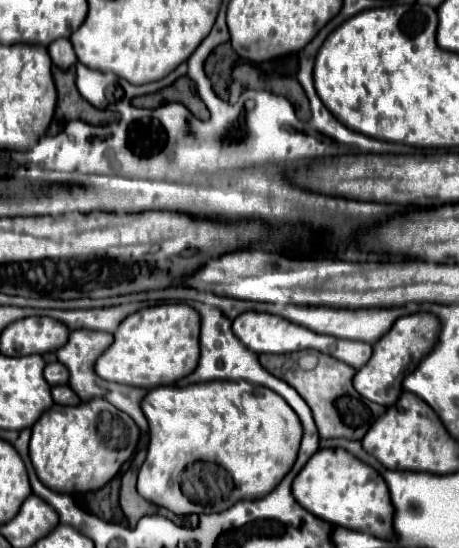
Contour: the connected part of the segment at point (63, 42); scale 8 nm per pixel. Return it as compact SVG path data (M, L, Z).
M57 39L47 49L49 49L49 55L51 55L53 63L61 69L69 69L71 65L77 63L77 55L75 55L69 39Z

